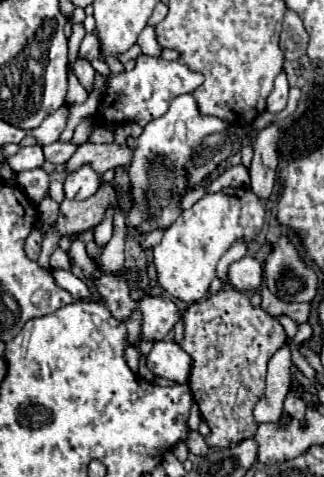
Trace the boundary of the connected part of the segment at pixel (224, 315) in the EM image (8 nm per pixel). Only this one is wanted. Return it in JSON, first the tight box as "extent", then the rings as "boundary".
{"extent":[180,288,286,448],"boundary":[[[222,288],[218,294],[186,308],[180,348],[192,358],[188,386],[210,428],[208,446],[228,448],[254,436],[252,410],[266,388],[266,366],[284,342],[286,332],[280,322],[262,308],[252,306],[248,296],[234,288]]]}

